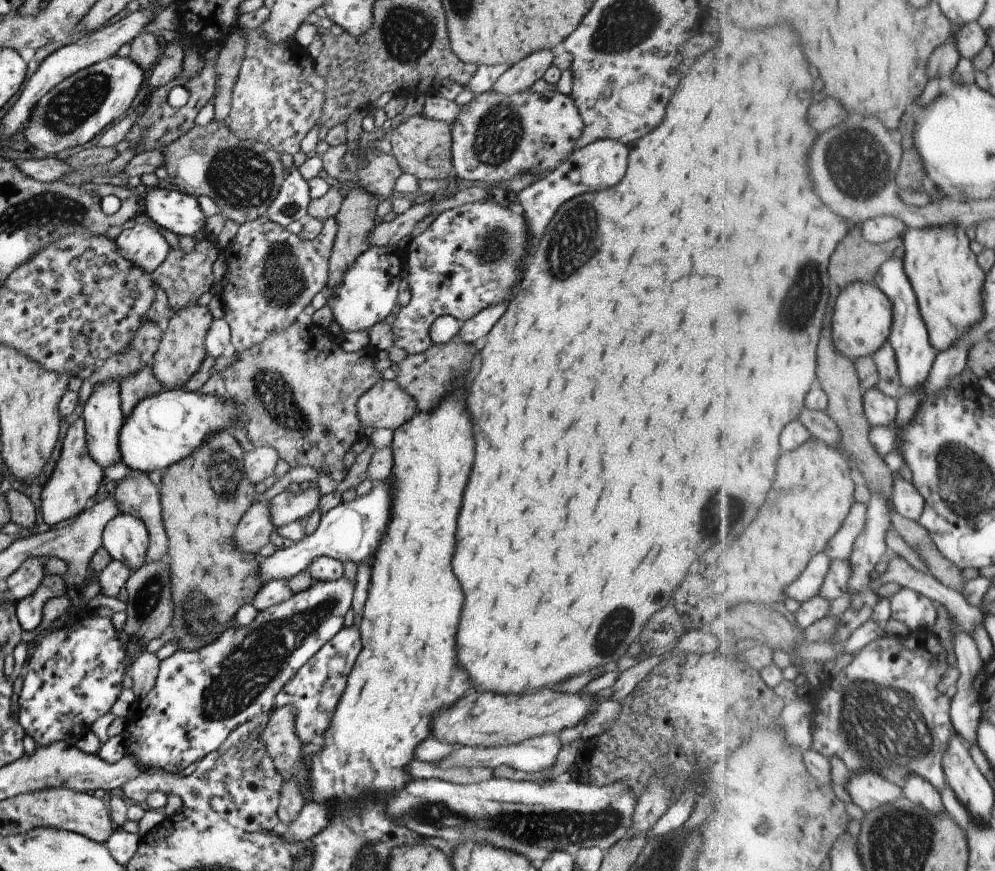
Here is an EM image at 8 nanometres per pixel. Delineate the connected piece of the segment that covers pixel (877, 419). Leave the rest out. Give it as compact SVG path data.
M870 388L864 393L864 406L867 420L872 427L889 426L897 418L897 401L879 388Z

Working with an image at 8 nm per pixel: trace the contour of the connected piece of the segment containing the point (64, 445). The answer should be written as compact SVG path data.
M79 417L69 428L61 442L59 458L53 466L51 476L41 488L41 516L50 528L57 522L74 518L85 508L85 502L97 491L105 478L89 457L85 444L84 420Z

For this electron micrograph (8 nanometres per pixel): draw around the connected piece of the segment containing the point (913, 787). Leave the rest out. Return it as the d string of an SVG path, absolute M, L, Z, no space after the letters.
M911 776L903 788L904 797L909 798L917 806L921 806L929 812L935 812L935 814L948 812L943 803L943 794L923 776Z

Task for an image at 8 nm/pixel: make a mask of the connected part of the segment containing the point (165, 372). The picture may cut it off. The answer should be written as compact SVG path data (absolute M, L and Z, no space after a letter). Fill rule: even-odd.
M192 305L183 306L171 315L165 332L160 336L160 342L152 359L151 374L155 380L167 388L168 391L181 389L183 384L199 370L201 362L206 358L204 350L204 339L211 326L212 317L205 306Z

